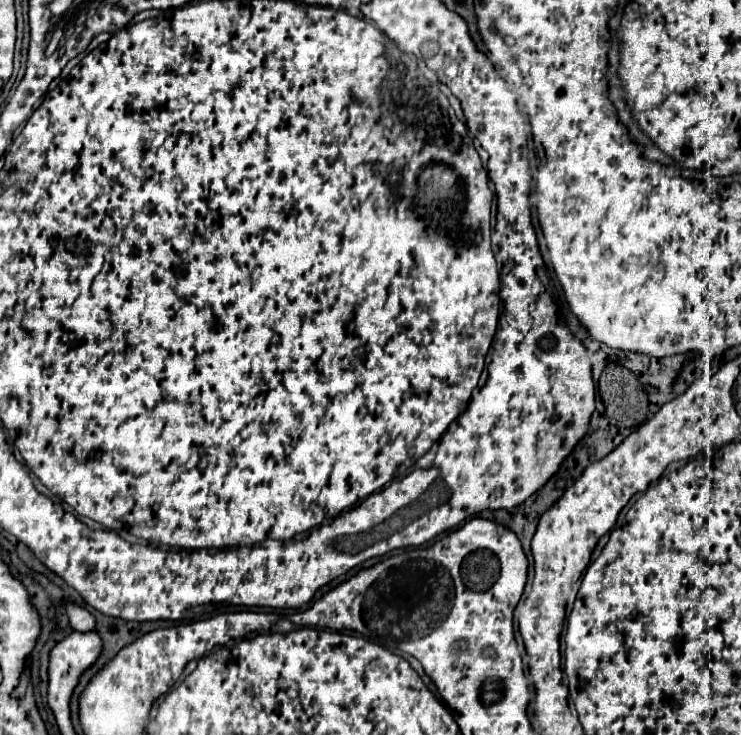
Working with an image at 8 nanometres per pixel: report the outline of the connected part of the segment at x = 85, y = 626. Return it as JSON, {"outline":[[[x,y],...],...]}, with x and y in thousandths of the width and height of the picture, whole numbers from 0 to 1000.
{"outline":[[[86,818],[86,829],[89,829],[89,837],[94,842],[97,856],[103,856],[103,859],[121,859],[121,856],[127,856],[130,842],[116,829],[100,823],[97,818]]]}

